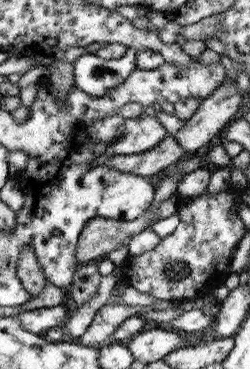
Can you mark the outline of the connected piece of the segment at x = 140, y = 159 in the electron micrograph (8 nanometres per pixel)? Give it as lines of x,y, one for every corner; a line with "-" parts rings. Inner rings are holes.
167,132
166,136
153,149
133,155
115,154
111,158
107,158
104,165
112,170
149,178
152,175
157,175
158,171
165,170
165,167
177,163
185,156
188,156
188,153
180,148
173,135

